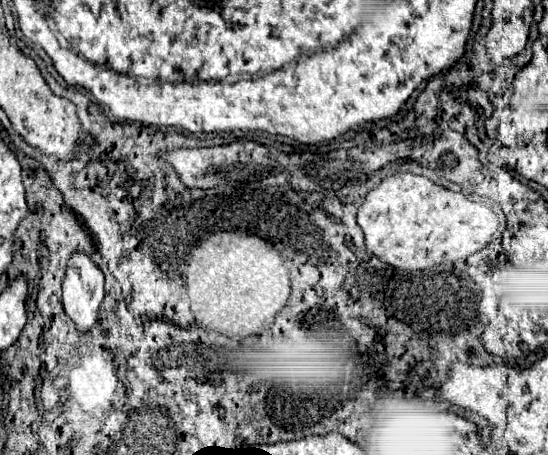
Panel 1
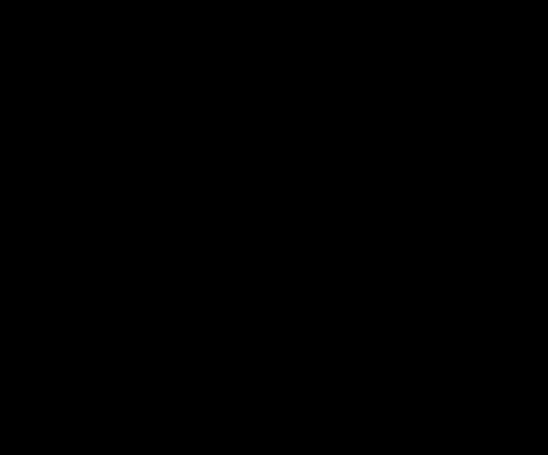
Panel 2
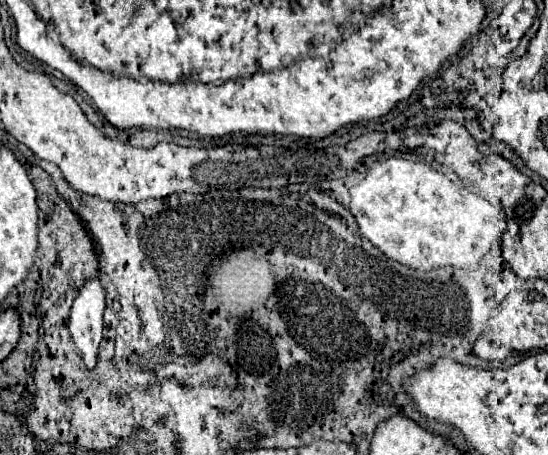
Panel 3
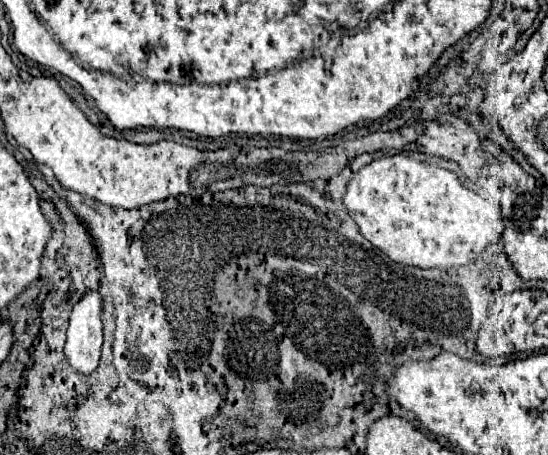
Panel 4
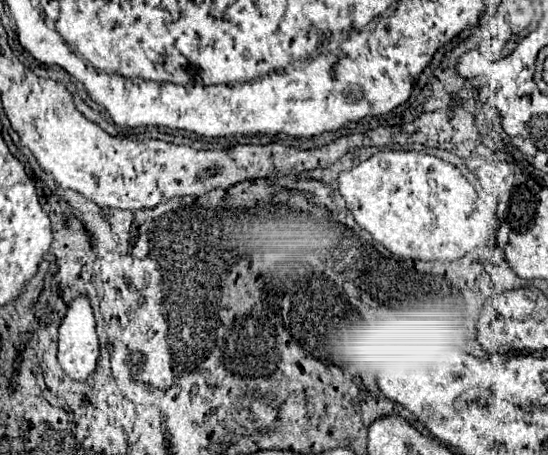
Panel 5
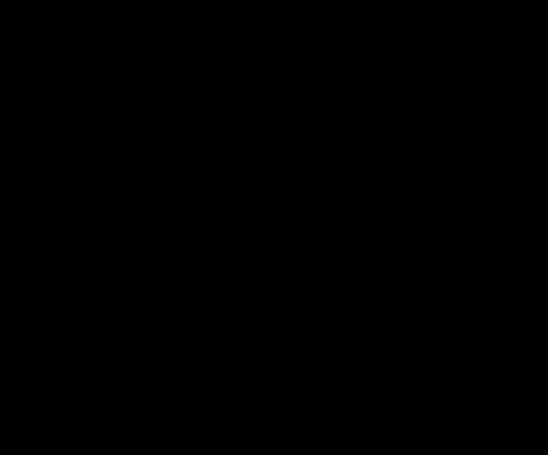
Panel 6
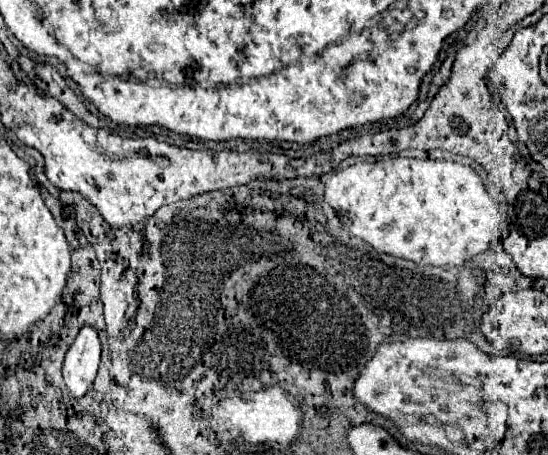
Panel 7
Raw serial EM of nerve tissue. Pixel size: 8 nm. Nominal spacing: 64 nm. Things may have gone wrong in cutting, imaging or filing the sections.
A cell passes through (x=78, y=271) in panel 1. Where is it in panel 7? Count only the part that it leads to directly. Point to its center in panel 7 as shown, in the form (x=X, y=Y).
(x=82, y=363)

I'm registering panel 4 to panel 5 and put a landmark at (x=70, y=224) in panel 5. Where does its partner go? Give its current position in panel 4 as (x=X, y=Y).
(x=73, y=227)

